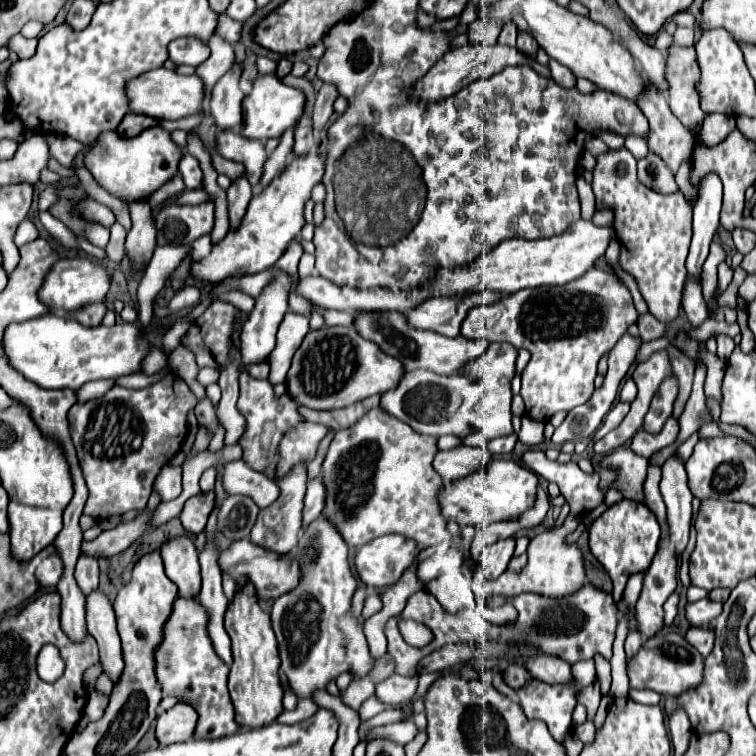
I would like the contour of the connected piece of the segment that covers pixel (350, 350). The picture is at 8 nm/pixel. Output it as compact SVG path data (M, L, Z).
M327 326L311 330L295 352L293 364L287 372L287 392L295 402L307 408L335 410L395 388L403 374L405 370L399 360L387 356L371 340L363 340L357 332L345 332L339 336L339 326Z

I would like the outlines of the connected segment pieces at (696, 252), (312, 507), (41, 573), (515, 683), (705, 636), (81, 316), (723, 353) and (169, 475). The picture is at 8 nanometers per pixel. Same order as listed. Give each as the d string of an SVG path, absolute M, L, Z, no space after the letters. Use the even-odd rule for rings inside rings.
M709 174L703 178L699 200L693 206L693 240L687 256L687 278L699 280L703 262L709 254L709 244L713 240L715 230L719 228L719 212L721 212L721 180L717 174Z
M317 476L307 482L305 508L303 508L303 526L311 524L323 510L323 478Z
M51 554L41 560L41 564L35 572L35 578L41 588L53 588L53 586L57 586L61 572L63 572L63 562L59 560L57 554Z
M509 666L509 668L505 668L505 672L503 672L503 680L511 686L511 688L519 688L519 686L523 686L527 680L529 680L531 676L529 676L529 672L523 668L523 666Z
M689 628L689 632L687 632L687 642L691 644L691 646L695 646L695 650L703 656L703 658L707 658L709 654L711 654L711 650L713 650L713 638L715 638L715 634L713 634L713 630L709 630L709 628Z
M95 302L95 304L89 304L89 306L73 312L71 316L73 316L75 320L79 320L83 326L93 328L93 326L99 326L99 324L101 324L105 312L107 312L105 304L103 304L103 302Z
M715 334L714 336L717 341L717 356L723 360L727 360L735 348L734 340L723 334Z
M165 466L155 480L155 488L161 494L161 500L175 500L181 494L181 468L179 466Z

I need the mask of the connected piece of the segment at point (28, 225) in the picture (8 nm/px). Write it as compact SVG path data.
M23 220L23 222L17 226L17 230L15 230L13 242L15 242L15 246L23 246L23 244L35 240L35 238L37 238L37 228L33 226L31 220Z

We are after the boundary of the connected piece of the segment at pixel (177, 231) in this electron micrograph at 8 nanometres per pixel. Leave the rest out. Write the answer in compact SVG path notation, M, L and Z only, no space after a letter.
M213 202L197 206L175 206L169 204L155 216L157 244L159 246L181 246L193 244L197 238L211 234L215 224Z

